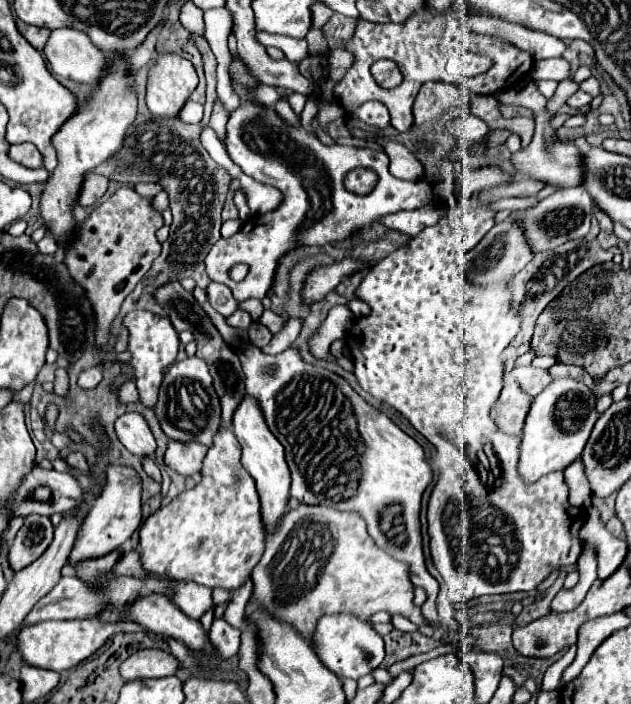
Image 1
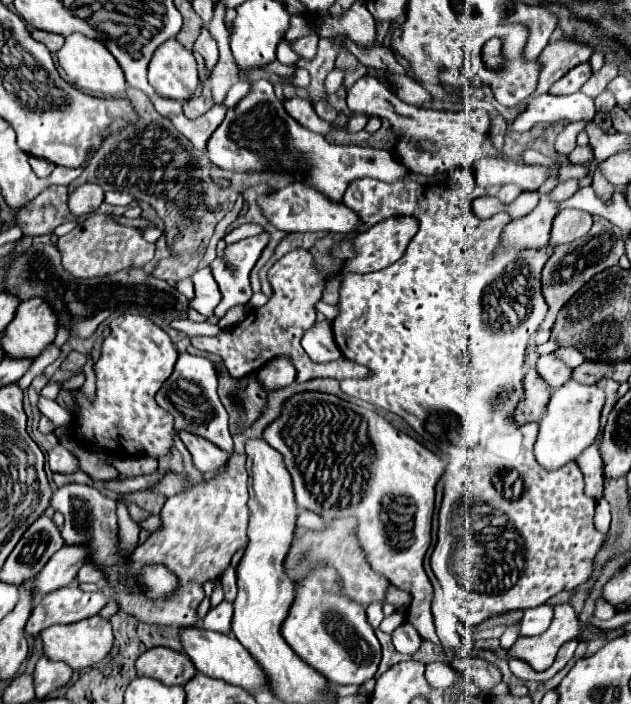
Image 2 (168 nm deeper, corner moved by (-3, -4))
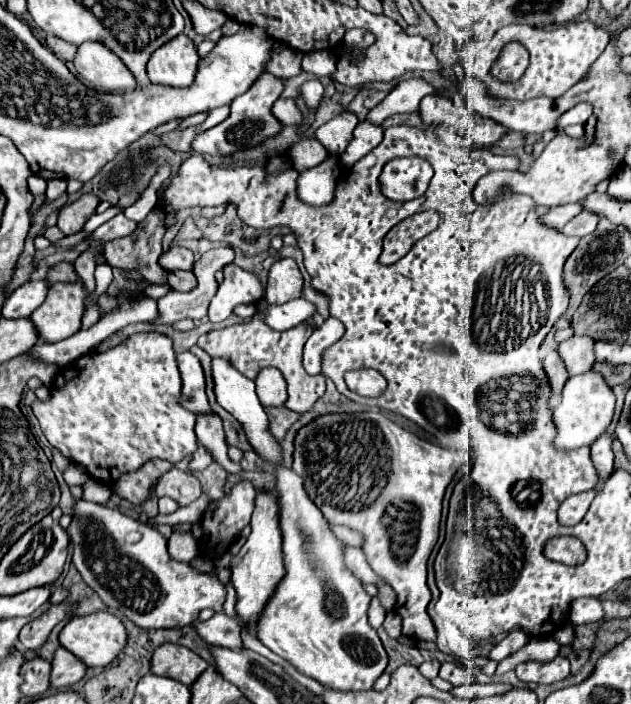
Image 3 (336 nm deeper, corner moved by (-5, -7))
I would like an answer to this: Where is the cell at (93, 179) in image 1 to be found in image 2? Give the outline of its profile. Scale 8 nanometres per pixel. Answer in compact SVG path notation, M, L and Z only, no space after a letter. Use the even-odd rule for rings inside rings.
M86 183L86 185L80 185L70 195L68 207L70 207L70 211L72 211L74 217L80 217L80 215L88 215L88 213L96 211L102 201L104 201L104 191L100 189L100 185Z

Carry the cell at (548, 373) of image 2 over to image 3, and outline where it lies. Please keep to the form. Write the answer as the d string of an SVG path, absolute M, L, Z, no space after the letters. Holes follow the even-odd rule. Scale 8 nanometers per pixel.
M572 336L570 340L562 342L558 346L558 354L566 366L568 376L584 374L594 364L594 352L592 352L594 340L586 336Z

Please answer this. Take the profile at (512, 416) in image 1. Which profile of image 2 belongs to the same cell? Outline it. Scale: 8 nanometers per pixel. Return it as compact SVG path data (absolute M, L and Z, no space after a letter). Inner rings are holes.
M528 367L524 373L524 399L520 401L520 407L516 409L516 421L540 421L548 401L550 401L552 389L548 389L546 381L538 377L536 367Z

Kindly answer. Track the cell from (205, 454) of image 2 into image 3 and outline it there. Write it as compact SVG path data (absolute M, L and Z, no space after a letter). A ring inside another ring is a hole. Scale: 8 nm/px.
M216 414L214 416L198 416L194 432L196 432L198 444L202 448L206 448L206 452L212 456L212 460L216 464L220 464L226 472L238 474L242 470L240 464L234 464L228 456L228 444L224 438L220 416L216 416Z

